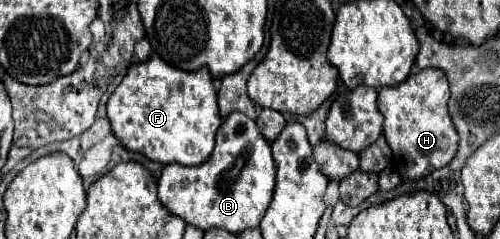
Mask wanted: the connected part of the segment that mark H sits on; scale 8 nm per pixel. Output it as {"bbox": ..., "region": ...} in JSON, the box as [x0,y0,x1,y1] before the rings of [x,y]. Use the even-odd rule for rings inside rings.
{"bbox":[379,69,457,179],"region":[[[423,69],[417,75],[409,75],[407,81],[399,83],[399,85],[389,85],[389,87],[381,87],[379,89],[379,111],[385,117],[383,123],[383,135],[393,151],[393,167],[399,171],[401,177],[407,179],[421,179],[425,175],[429,175],[435,169],[445,167],[457,151],[457,133],[455,127],[451,123],[449,111],[447,111],[447,101],[449,101],[449,83],[447,77],[441,69]]]}

